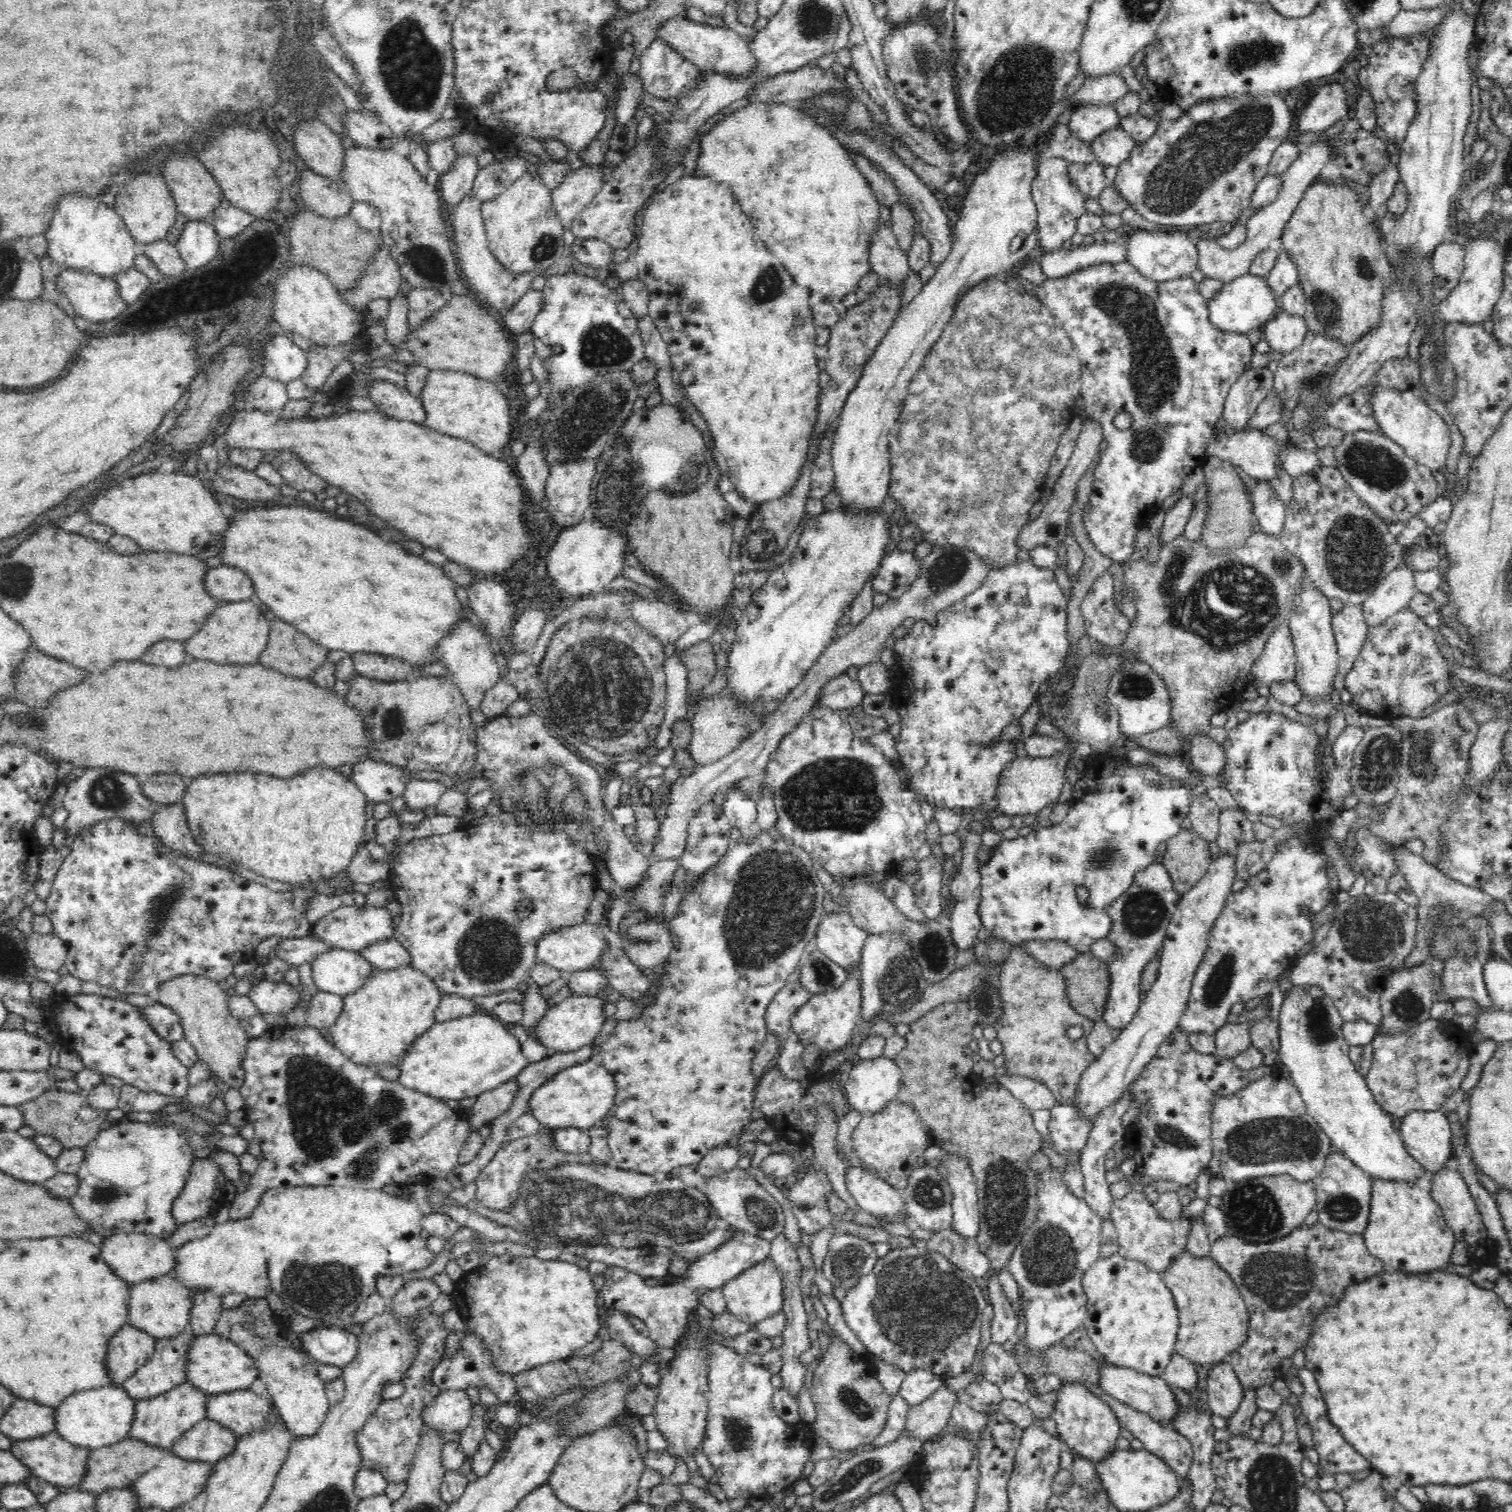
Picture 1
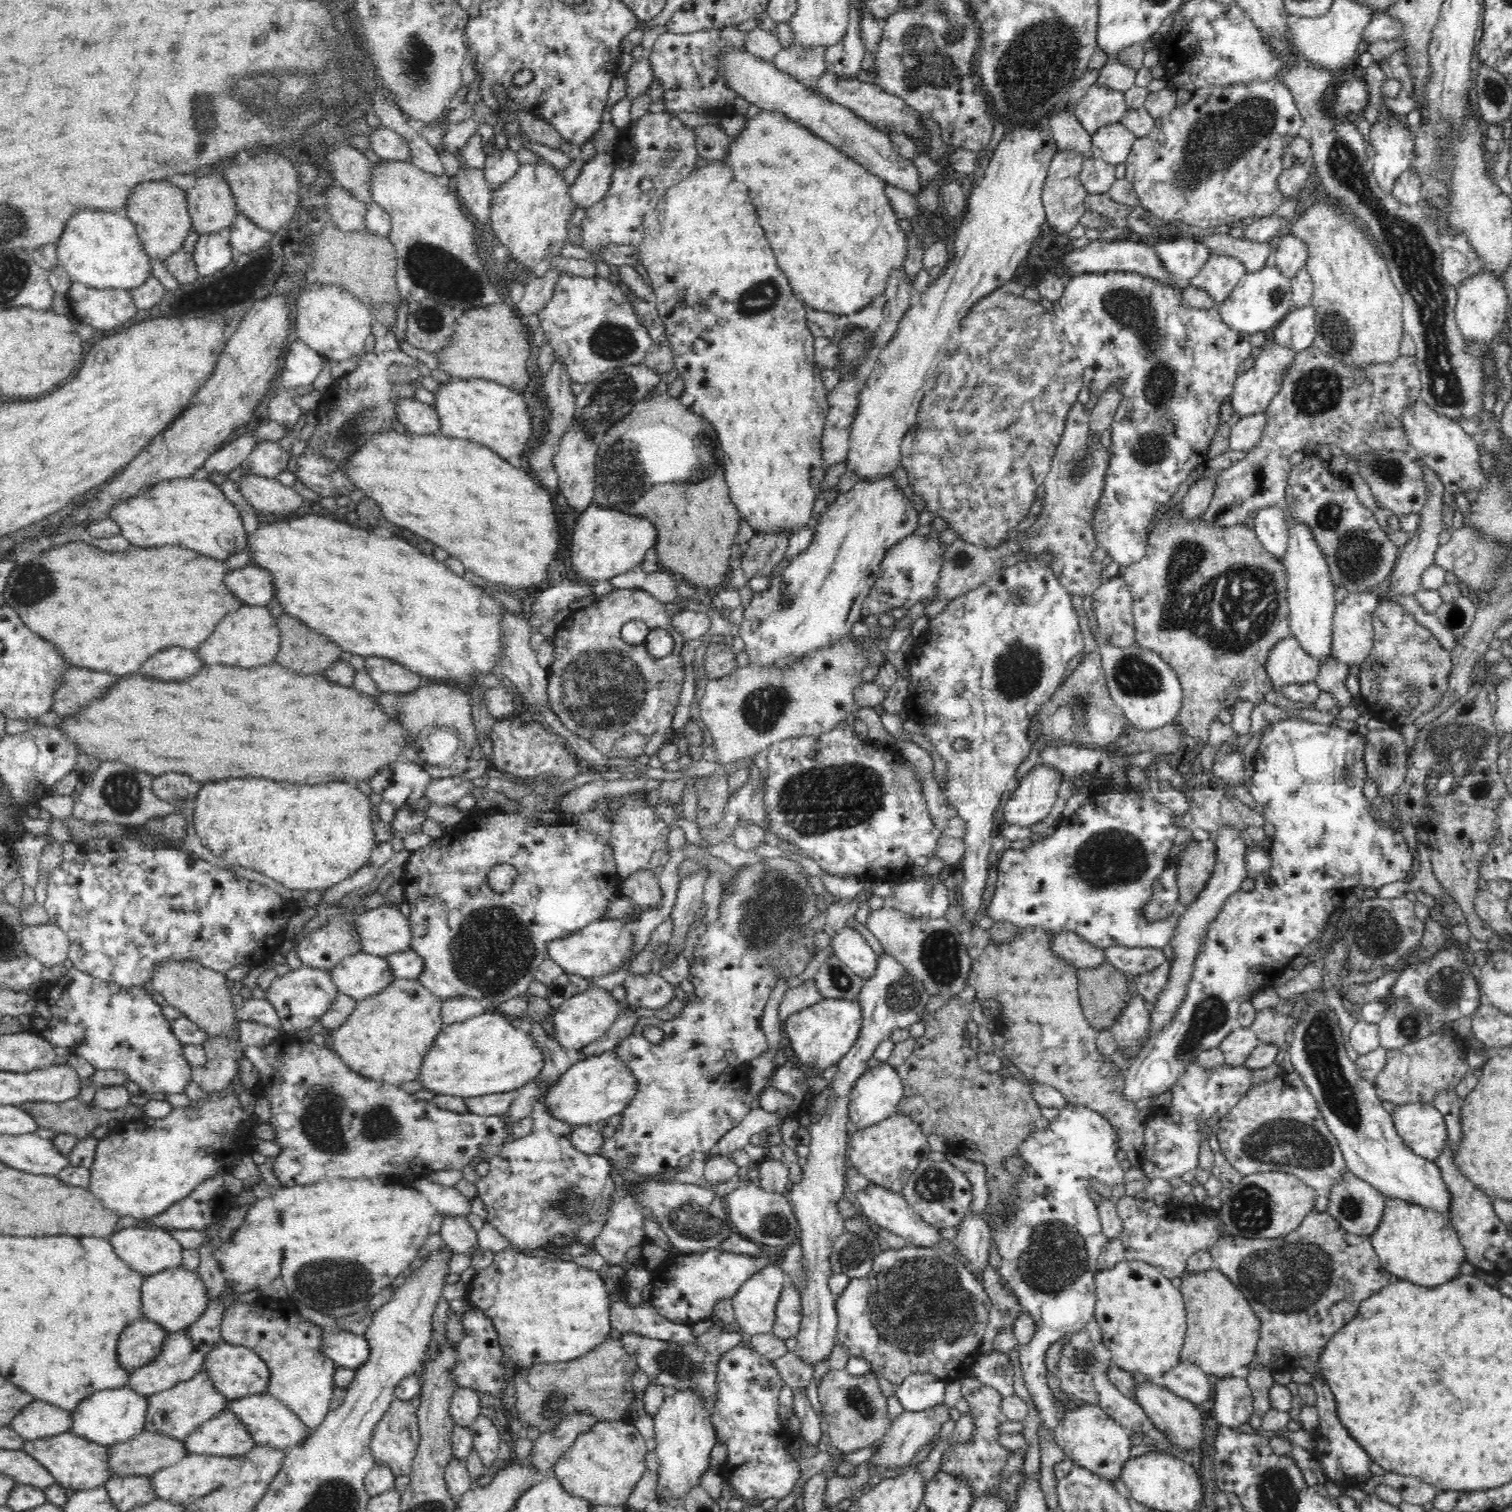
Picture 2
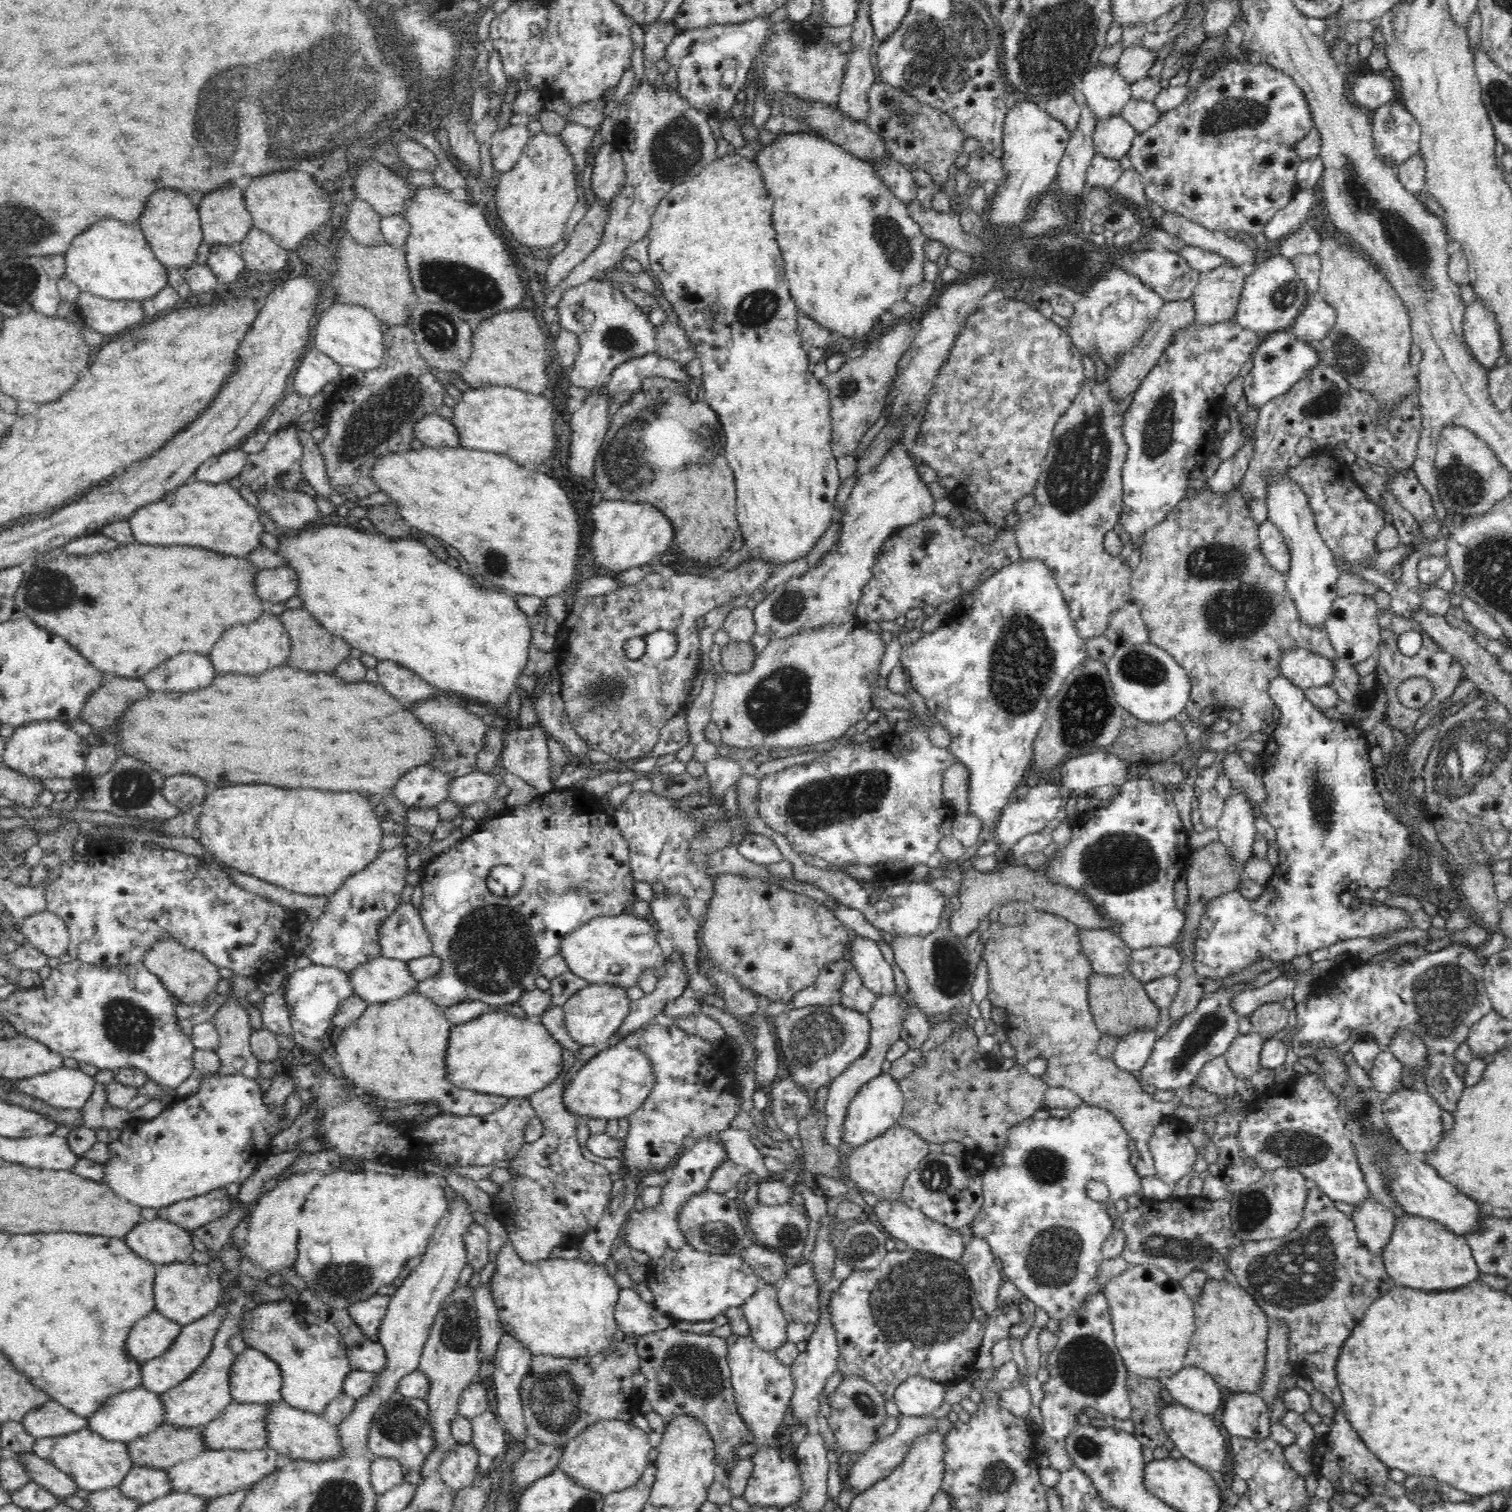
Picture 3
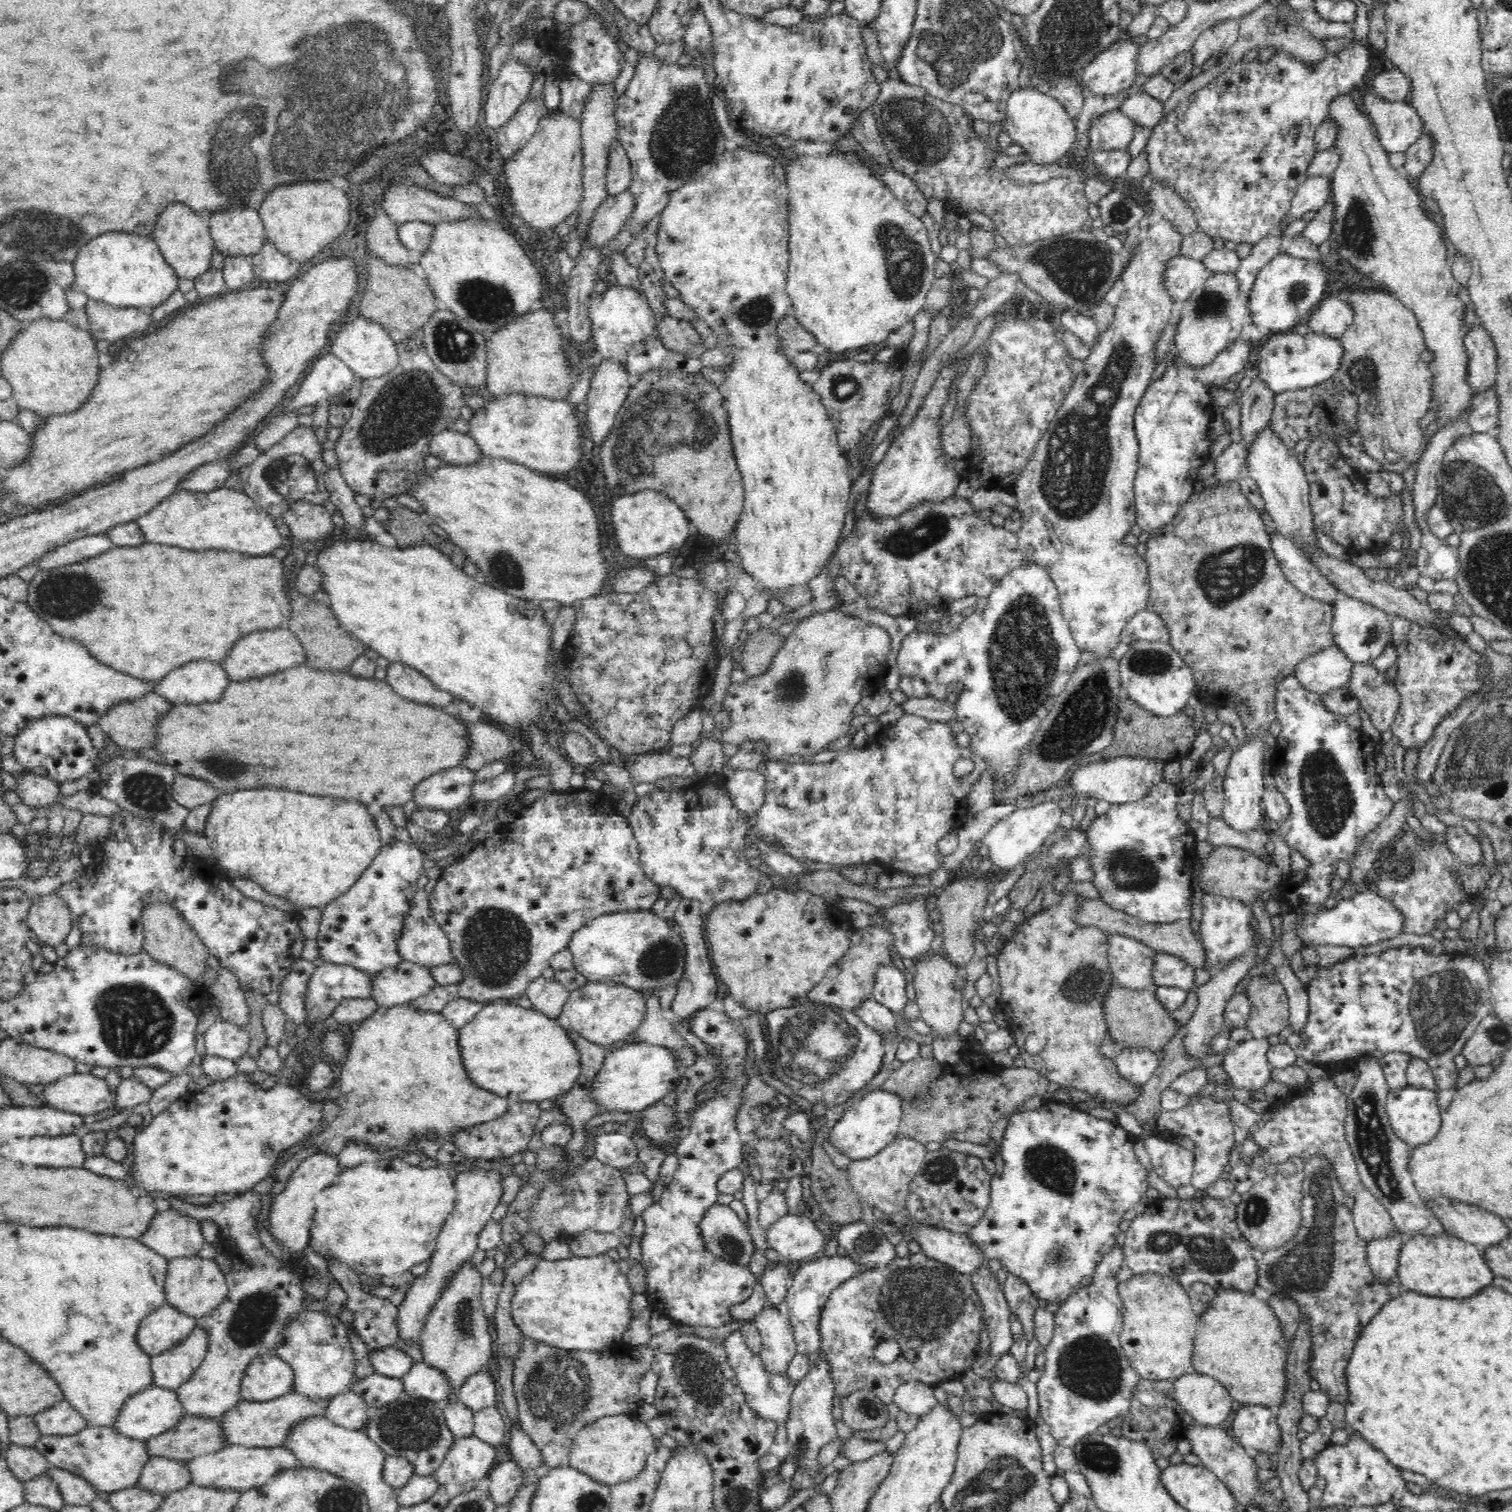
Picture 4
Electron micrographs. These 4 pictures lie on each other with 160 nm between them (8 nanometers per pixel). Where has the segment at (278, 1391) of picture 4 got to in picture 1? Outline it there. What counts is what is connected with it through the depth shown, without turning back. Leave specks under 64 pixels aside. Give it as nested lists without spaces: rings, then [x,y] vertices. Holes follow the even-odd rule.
[[[215,1333],[196,1336],[190,1348],[190,1362],[186,1367],[188,1367],[187,1380],[209,1396],[246,1390],[260,1375],[257,1362],[242,1347]]]

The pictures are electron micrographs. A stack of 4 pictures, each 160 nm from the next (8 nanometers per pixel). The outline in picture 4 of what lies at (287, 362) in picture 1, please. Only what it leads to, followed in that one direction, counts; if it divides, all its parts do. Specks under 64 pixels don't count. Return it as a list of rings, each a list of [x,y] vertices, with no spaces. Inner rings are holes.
[[[332,352],[316,358],[296,396],[292,397],[280,413],[290,414],[299,408],[311,410],[313,406],[327,401],[331,396],[344,394],[355,382],[354,373],[342,359]]]

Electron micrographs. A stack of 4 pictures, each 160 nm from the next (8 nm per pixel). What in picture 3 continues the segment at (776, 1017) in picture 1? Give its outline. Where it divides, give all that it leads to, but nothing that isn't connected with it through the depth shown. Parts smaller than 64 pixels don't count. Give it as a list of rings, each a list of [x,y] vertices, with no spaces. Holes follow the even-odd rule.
[[[850,958],[827,965],[816,978],[812,986],[801,990],[792,998],[790,1008],[800,1009],[805,1006],[834,1005],[842,1002],[842,988],[848,980],[850,972],[858,973],[856,965]]]

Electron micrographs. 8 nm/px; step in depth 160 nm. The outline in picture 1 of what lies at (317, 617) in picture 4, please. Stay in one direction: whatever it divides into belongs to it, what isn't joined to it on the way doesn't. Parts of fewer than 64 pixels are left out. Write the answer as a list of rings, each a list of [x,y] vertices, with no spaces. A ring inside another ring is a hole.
[[[275,618],[271,621],[270,638],[268,648],[260,654],[258,663],[290,677],[311,679],[316,670],[328,660],[330,649],[310,639],[306,633],[299,631],[294,625]]]

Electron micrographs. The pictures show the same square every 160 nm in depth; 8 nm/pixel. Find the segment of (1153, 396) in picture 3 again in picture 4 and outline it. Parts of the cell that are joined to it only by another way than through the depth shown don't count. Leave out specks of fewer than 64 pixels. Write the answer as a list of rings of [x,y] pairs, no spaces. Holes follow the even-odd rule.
[[[1240,338],[1220,352],[1204,370],[1192,370],[1176,357],[1163,376],[1146,390],[1134,414],[1136,436],[1140,441],[1138,472],[1134,480],[1137,531],[1164,529],[1194,494],[1198,470],[1211,460],[1209,452],[1214,446],[1214,440],[1208,437],[1210,421],[1216,412],[1209,395],[1210,386],[1222,387],[1234,374],[1251,366],[1254,353],[1254,345]]]

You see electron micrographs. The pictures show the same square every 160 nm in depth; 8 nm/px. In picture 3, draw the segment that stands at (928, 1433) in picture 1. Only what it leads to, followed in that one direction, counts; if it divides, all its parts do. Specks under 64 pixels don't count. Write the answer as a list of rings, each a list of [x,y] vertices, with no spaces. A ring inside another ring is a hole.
[[[901,1415],[899,1417],[898,1430],[896,1430],[892,1436],[886,1436],[884,1440],[872,1443],[868,1450],[859,1454],[860,1456],[857,1462],[853,1461],[850,1464],[841,1466],[839,1470],[841,1482],[846,1484],[846,1488],[848,1488],[854,1496],[866,1493],[866,1490],[869,1490],[870,1487],[876,1484],[876,1482],[880,1482],[880,1480],[886,1478],[886,1476],[888,1476],[899,1465],[899,1462],[902,1462],[902,1459],[906,1456],[907,1450],[918,1435],[925,1433],[928,1429],[936,1429],[937,1423],[938,1419],[931,1415]]]

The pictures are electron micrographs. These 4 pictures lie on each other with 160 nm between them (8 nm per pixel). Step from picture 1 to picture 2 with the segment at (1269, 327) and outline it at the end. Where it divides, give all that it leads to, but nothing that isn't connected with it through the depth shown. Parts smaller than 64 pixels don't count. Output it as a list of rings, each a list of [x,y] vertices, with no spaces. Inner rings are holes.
[[[1310,300],[1306,306],[1294,308],[1273,331],[1278,344],[1296,351],[1312,347],[1317,336],[1316,307]]]

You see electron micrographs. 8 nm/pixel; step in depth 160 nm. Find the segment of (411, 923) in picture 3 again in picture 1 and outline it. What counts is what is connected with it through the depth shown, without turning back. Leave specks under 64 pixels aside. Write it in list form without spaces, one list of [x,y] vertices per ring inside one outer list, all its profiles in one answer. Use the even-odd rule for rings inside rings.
[[[342,906],[342,908],[334,909],[334,912],[326,914],[322,920],[318,920],[313,925],[311,933],[326,939],[334,948],[361,952],[366,946],[373,946],[378,942],[394,939],[396,936],[396,926],[394,926],[394,918],[388,912],[386,907],[372,906]]]

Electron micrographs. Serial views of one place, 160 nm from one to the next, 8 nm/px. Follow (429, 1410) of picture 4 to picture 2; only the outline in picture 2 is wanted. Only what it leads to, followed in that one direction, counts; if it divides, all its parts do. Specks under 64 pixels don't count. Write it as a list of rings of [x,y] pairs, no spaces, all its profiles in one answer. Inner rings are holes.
[[[421,1394],[408,1401],[394,1399],[390,1408],[382,1415],[374,1429],[371,1447],[377,1463],[386,1463],[392,1467],[394,1476],[410,1475],[414,1457],[420,1444],[419,1420],[417,1410],[421,1405]]]

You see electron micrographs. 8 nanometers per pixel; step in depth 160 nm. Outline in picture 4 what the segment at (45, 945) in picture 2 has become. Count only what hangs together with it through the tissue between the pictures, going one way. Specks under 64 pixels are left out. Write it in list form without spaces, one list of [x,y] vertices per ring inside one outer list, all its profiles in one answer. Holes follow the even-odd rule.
[[[56,890],[48,895],[39,895],[30,906],[28,925],[34,938],[43,944],[53,947],[63,944],[72,921],[72,909],[68,901]]]

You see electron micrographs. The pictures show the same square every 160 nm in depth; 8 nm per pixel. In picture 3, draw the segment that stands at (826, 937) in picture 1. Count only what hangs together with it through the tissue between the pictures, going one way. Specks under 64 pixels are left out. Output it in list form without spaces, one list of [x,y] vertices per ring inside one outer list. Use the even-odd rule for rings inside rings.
[[[853,936],[848,958],[856,965],[862,982],[878,996],[894,996],[896,994],[896,978],[892,966],[888,963],[880,946],[873,940]]]

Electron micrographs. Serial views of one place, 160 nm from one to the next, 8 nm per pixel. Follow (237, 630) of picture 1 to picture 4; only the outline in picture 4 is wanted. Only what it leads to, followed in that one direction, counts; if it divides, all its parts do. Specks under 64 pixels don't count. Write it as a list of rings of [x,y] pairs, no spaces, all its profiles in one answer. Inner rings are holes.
[[[281,627],[276,630],[257,631],[240,638],[222,664],[231,681],[239,682],[265,678],[276,672],[284,672],[288,668],[300,666],[300,664],[307,665],[307,662],[306,651],[298,637],[289,628]]]

